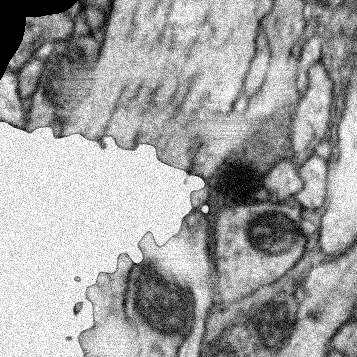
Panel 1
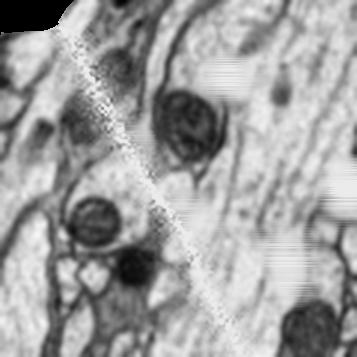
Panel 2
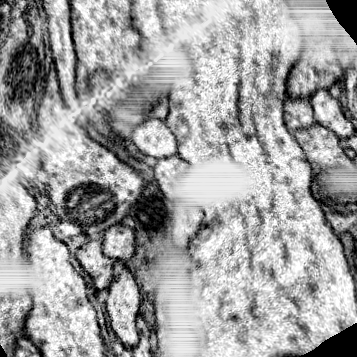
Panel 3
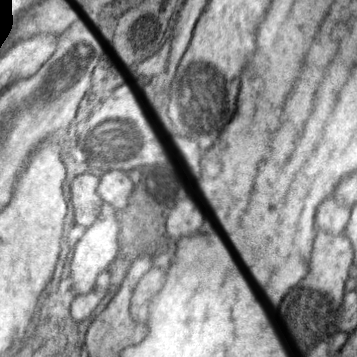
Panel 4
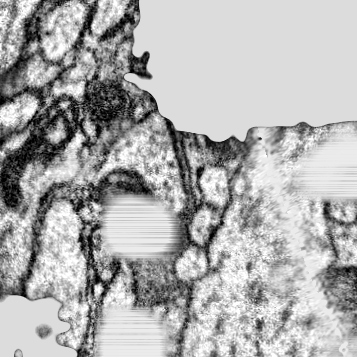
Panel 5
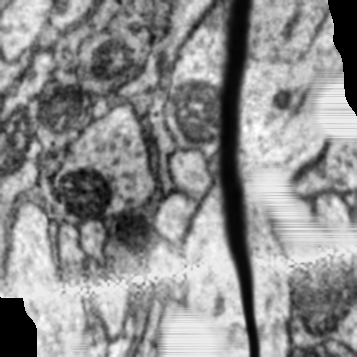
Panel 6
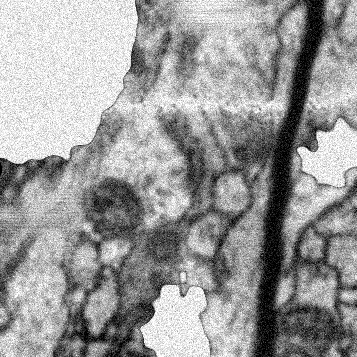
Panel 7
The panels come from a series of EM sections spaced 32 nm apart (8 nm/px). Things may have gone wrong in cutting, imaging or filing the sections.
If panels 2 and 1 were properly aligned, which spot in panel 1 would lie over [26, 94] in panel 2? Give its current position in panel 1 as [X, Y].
[327, 348]

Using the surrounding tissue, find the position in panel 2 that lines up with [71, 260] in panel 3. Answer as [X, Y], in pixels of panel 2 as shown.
[49, 263]

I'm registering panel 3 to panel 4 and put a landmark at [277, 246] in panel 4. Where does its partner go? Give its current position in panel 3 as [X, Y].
[275, 164]

